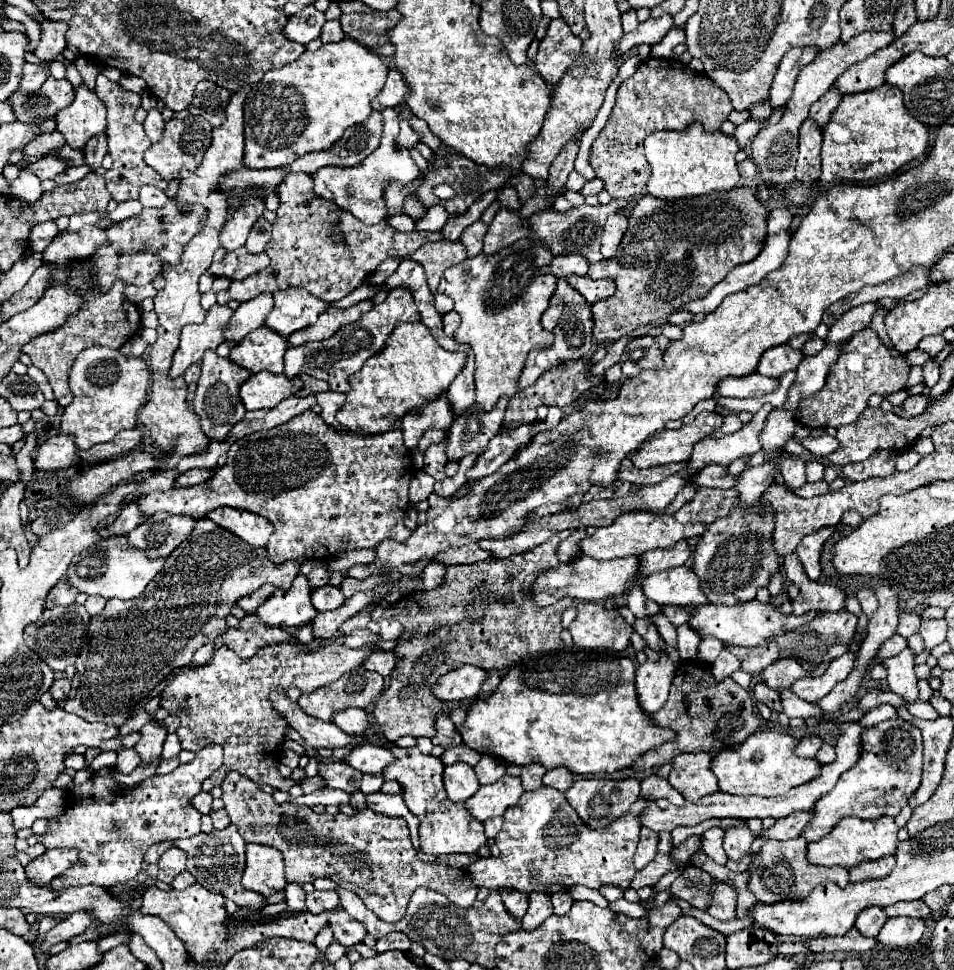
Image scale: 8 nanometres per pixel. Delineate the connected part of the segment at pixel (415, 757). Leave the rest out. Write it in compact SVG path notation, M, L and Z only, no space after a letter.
M373 731L375 739L381 743L381 747L389 749L395 757L393 763L389 763L383 769L385 781L397 781L403 789L403 801L409 807L411 813L415 813L421 821L421 849L423 853L433 855L445 855L445 853L477 853L479 847L487 845L487 837L483 831L483 823L477 821L467 809L465 803L453 803L443 787L443 763L437 757L423 755L417 747L401 749L393 743L387 743L379 731Z

